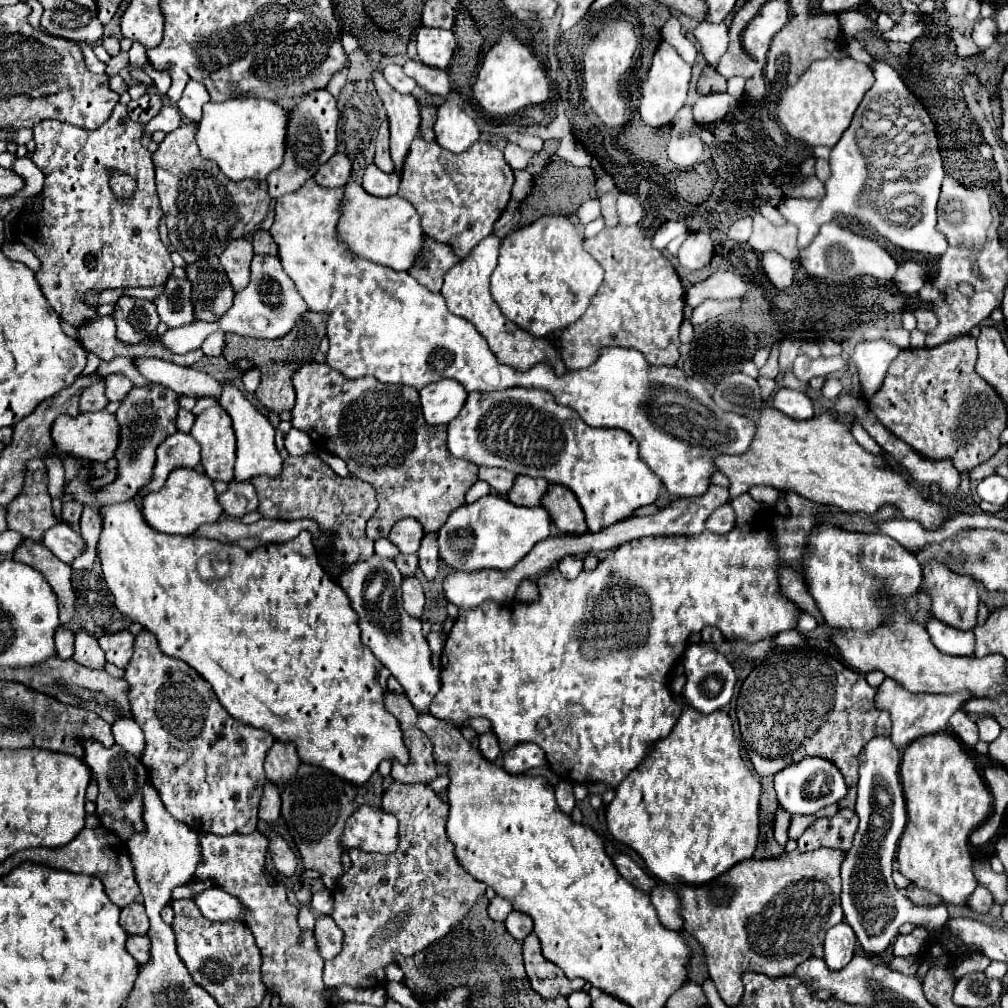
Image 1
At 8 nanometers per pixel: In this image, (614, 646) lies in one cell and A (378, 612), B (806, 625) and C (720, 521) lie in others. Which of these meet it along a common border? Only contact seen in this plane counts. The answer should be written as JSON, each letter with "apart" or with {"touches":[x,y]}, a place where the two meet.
{"A":{"touches":[437,690]},"B":{"touches":[796,619]},"C":{"touches":[720,533]}}

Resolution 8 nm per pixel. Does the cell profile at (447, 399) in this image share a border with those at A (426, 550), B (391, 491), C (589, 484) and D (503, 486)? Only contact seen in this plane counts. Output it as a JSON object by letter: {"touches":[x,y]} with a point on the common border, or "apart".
{"A":"apart","B":{"touches":[423,414]},"C":{"touches":[459,410]},"D":"apart"}

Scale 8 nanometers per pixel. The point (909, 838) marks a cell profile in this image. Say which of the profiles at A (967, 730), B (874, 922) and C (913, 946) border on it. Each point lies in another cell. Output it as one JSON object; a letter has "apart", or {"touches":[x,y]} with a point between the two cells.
{"A":{"touches":[957,738]},"B":{"touches":[904,805]},"C":"apart"}

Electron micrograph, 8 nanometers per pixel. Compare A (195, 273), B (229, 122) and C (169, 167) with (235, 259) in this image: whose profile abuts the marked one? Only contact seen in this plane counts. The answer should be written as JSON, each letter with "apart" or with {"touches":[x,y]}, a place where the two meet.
{"A":{"touches":[226,274]},"B":"apart","C":{"touches":[230,243]}}

